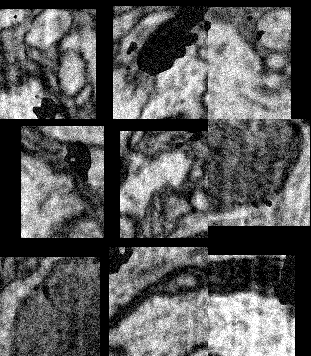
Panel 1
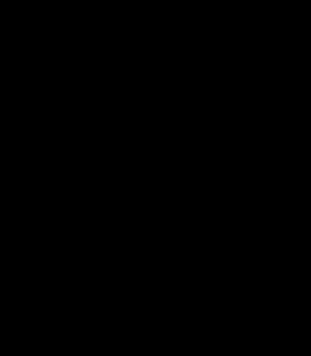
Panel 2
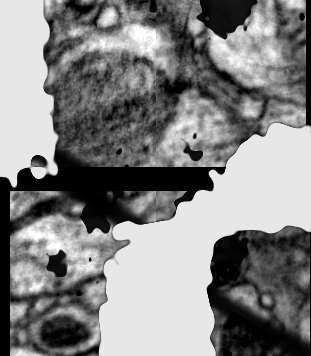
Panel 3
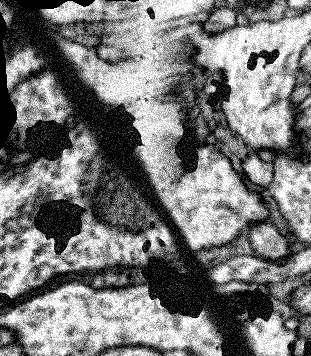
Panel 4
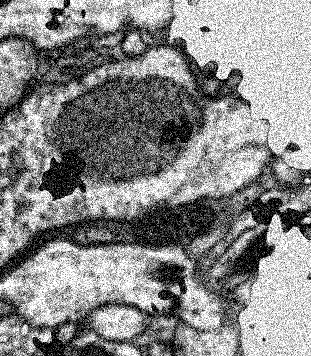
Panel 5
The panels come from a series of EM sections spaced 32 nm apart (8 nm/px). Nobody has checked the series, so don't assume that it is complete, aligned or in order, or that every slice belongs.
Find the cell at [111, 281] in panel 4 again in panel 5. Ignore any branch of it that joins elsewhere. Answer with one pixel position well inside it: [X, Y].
[88, 236]

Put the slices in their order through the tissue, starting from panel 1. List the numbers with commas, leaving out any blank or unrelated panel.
1, 3, 4, 5

